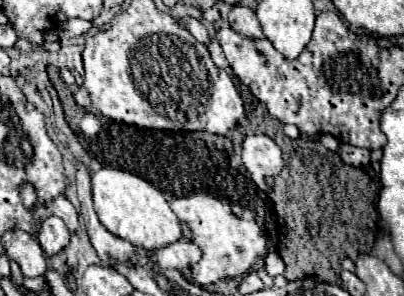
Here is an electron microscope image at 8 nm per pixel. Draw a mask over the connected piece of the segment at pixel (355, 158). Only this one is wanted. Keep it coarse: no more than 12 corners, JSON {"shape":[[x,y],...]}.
{"shape":[[341,143],[337,153],[347,165],[369,165],[369,149]]}

